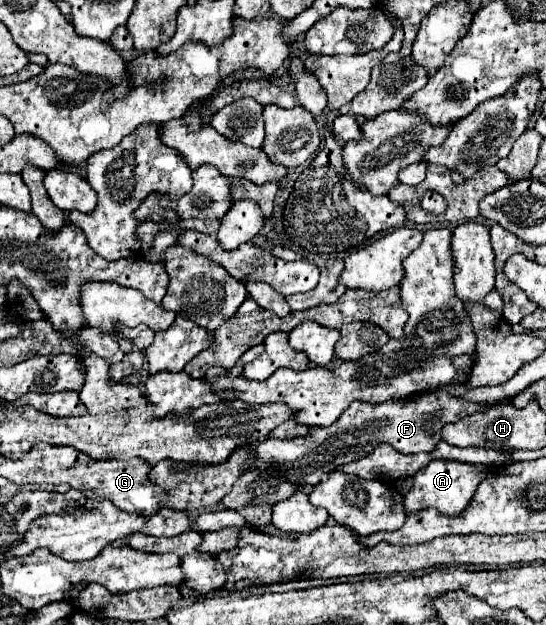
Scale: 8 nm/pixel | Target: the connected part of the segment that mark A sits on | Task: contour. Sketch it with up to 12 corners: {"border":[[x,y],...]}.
{"border":[[431,459],[413,475],[405,511],[461,513],[485,465]]}

